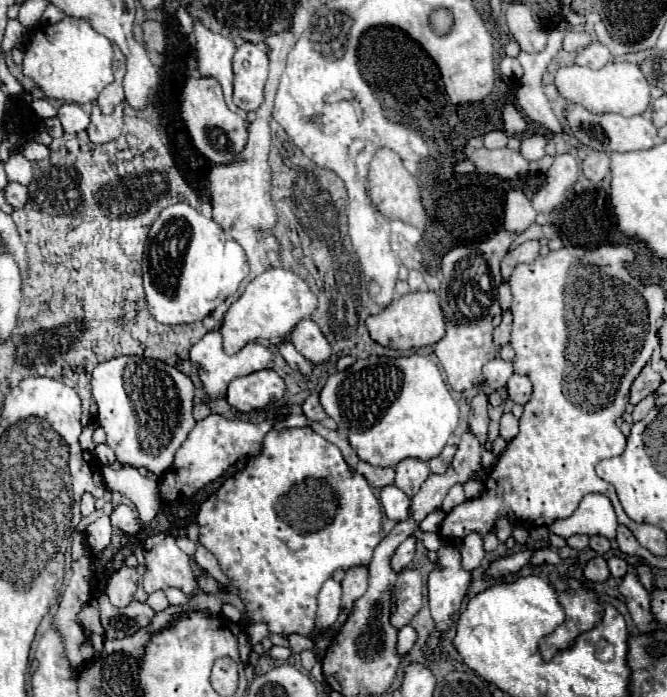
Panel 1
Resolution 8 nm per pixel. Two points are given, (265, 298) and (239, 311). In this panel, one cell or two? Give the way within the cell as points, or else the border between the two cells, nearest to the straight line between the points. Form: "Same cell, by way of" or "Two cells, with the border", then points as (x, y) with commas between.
Same cell, by way of (242, 308)

